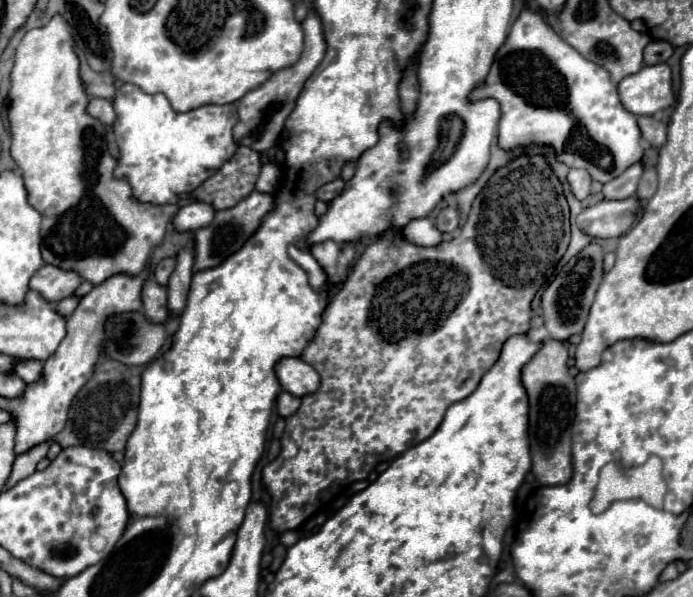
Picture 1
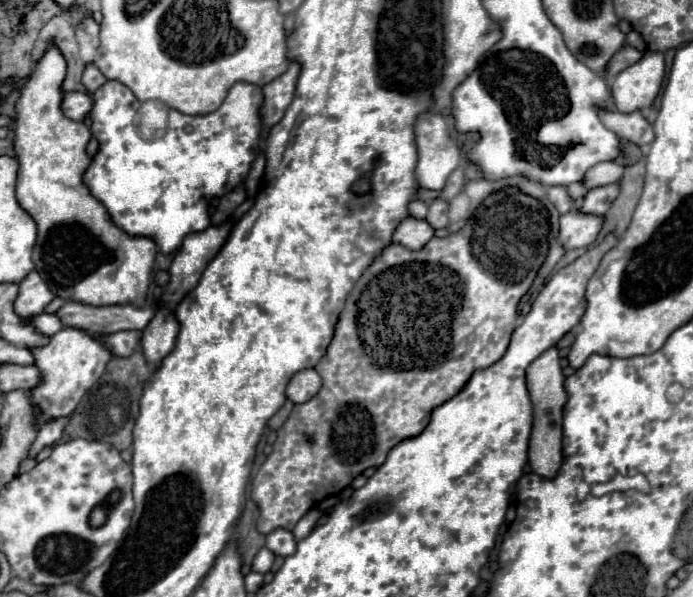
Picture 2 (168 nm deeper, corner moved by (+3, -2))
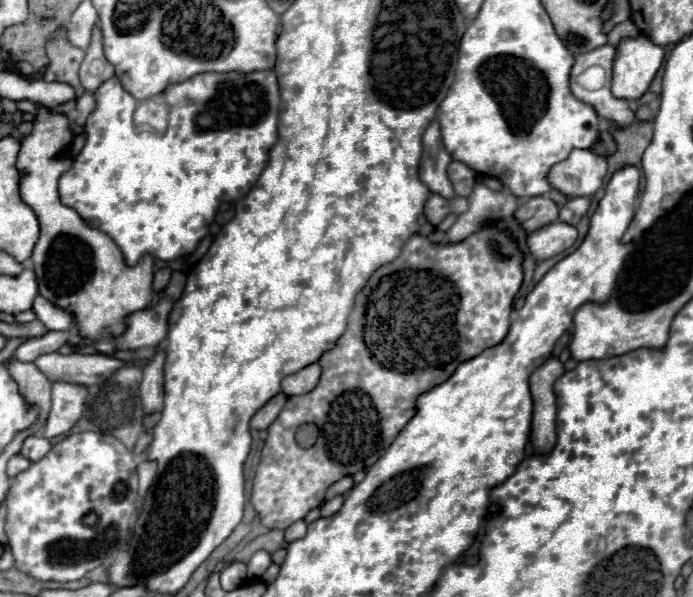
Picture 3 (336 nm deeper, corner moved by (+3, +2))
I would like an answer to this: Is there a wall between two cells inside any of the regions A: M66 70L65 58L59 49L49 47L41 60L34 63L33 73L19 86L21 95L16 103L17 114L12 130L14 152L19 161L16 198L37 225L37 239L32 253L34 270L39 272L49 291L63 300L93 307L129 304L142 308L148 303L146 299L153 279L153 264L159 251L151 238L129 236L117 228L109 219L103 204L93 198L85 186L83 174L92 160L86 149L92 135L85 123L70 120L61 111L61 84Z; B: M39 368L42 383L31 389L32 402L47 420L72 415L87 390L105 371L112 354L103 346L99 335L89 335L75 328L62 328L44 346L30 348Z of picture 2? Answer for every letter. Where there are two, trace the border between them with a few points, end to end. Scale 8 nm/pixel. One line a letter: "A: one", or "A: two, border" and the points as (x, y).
A: one
B: one

